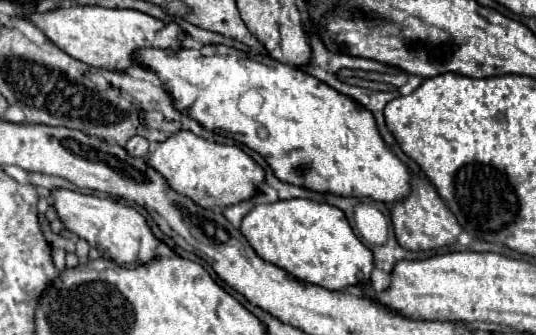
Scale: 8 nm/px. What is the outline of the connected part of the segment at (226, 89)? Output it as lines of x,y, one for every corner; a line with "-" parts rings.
203,46
199,50
181,48
179,52
173,52
169,48
145,48
135,56
137,62
143,64
143,68
159,74
177,110
191,114
191,118
206,130
233,134
237,142
261,154
281,182
295,184
319,194
371,198
385,204
403,202
411,194
411,170
391,150
391,146
385,144
375,124
375,116
359,102
337,92
315,76
295,66
271,60
269,56
245,56
245,52
227,46

